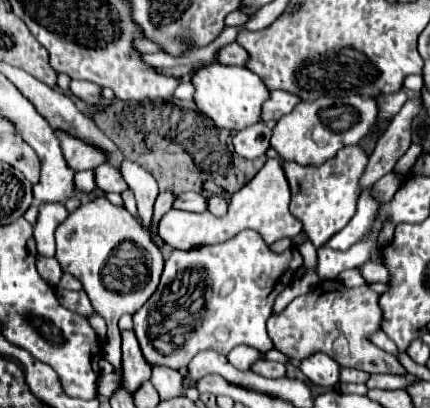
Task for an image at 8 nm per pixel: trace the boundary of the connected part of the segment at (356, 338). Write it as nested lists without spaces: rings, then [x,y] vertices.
[[[315,289],[295,297],[281,313],[267,321],[269,337],[275,349],[287,353],[291,359],[303,361],[313,353],[325,353],[337,359],[341,367],[353,367],[367,373],[401,373],[405,371],[397,357],[385,353],[369,341],[369,335],[381,329],[383,315],[379,297],[315,297]]]

